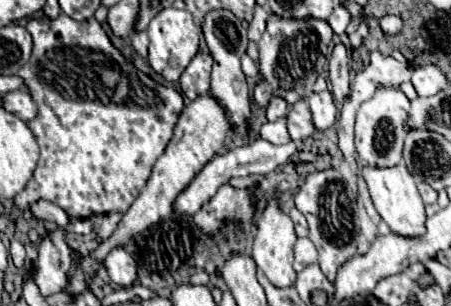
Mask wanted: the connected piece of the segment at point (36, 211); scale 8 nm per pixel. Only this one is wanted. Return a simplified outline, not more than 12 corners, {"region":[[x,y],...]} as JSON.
{"region":[[45,201],[31,203],[35,219],[65,227],[69,221],[61,207]]}

